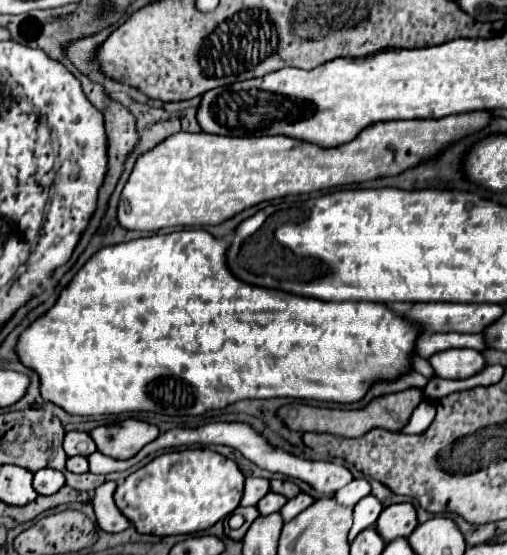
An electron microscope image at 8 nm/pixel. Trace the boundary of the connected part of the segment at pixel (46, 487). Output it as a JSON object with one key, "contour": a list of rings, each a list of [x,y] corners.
{"contour":[[[43,468],[35,474],[33,478],[33,488],[37,494],[43,494],[43,496],[51,496],[55,494],[61,486],[65,484],[65,476],[57,470],[51,470],[51,468]]]}

